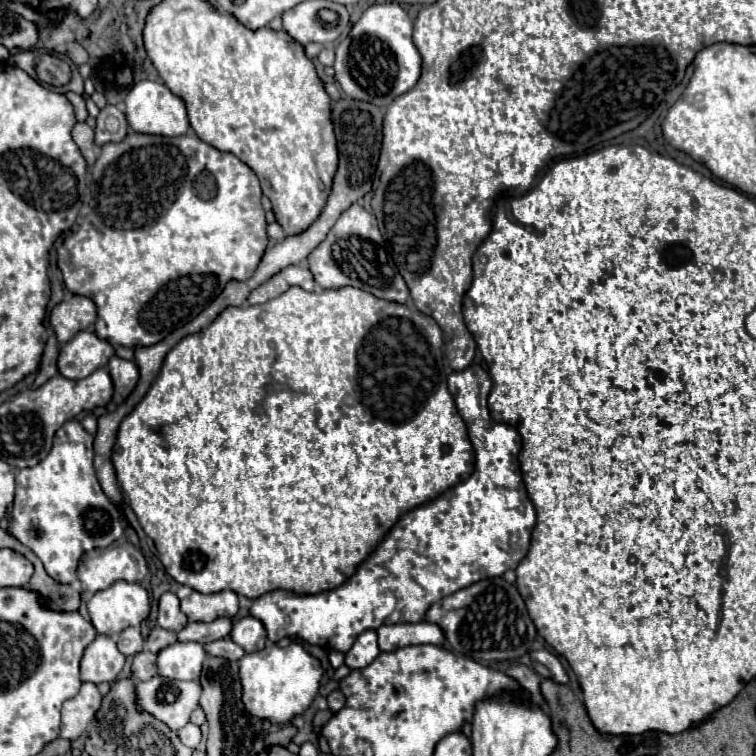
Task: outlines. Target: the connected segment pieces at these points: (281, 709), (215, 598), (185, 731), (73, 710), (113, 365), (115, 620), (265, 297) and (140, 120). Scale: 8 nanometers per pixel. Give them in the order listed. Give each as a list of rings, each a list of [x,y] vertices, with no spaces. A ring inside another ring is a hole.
[[[270,644],[254,654],[244,654],[240,660],[240,682],[244,688],[242,702],[252,716],[284,724],[312,704],[318,694],[322,674],[318,658],[310,656],[300,644],[290,644],[288,648]]]
[[[222,590],[216,594],[192,592],[180,602],[182,612],[188,616],[188,622],[212,622],[222,616],[238,614],[238,596],[232,590]]]
[[[186,724],[182,730],[178,730],[178,736],[180,740],[188,746],[188,748],[198,748],[200,740],[202,740],[202,734],[200,734],[200,728],[196,724]]]
[[[84,682],[78,696],[70,698],[62,706],[62,738],[76,740],[88,726],[88,722],[94,718],[96,710],[100,708],[100,692],[96,684]]]
[[[110,358],[108,362],[108,372],[114,382],[114,404],[122,404],[128,394],[134,390],[138,382],[138,366],[134,360],[124,360],[124,358]]]
[[[126,580],[96,592],[88,600],[88,612],[98,634],[116,636],[128,626],[140,626],[150,612],[148,592],[140,584]]]
[[[288,266],[286,270],[280,270],[278,274],[274,274],[268,282],[264,282],[262,286],[254,288],[248,296],[250,304],[262,304],[268,302],[276,296],[280,296],[282,292],[286,292],[292,286],[300,286],[308,292],[314,290],[314,278],[310,274],[310,270],[300,268],[300,266]]]
[[[140,80],[138,84],[134,84],[130,94],[126,96],[126,118],[128,118],[130,128],[142,134],[178,136],[178,134],[186,134],[190,126],[184,100],[172,94],[172,90],[166,84],[154,82],[154,80]]]

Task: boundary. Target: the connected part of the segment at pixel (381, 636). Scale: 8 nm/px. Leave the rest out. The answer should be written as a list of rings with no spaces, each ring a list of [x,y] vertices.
[[[426,620],[418,624],[390,624],[390,626],[378,628],[378,644],[382,652],[392,652],[404,646],[414,646],[414,644],[440,646],[444,640],[446,638],[442,628]]]

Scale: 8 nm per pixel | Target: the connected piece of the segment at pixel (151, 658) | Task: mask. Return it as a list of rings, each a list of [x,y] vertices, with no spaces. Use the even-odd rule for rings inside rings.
[[[142,650],[134,656],[132,662],[132,676],[136,680],[150,680],[152,676],[158,674],[158,666],[156,666],[156,654]]]

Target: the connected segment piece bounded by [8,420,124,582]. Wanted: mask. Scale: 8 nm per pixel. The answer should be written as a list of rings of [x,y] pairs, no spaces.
[[[68,420],[56,430],[48,456],[16,474],[16,496],[8,532],[28,546],[42,560],[44,570],[58,578],[58,582],[74,582],[76,566],[84,552],[112,544],[124,534],[118,508],[104,496],[96,480],[92,440],[78,420]]]

